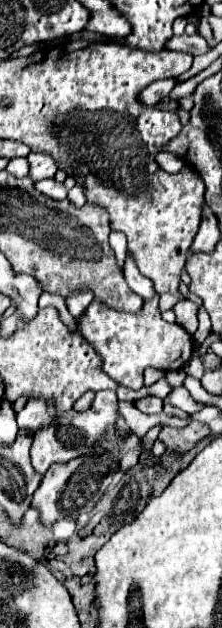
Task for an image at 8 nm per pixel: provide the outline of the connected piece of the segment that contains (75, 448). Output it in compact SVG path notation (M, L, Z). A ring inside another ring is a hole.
M99 391L87 411L63 411L55 413L51 423L41 427L35 433L35 441L31 447L31 461L37 473L45 473L53 463L67 463L73 457L89 453L95 441L103 437L103 431L115 429L115 415L117 415L117 397L115 391Z

